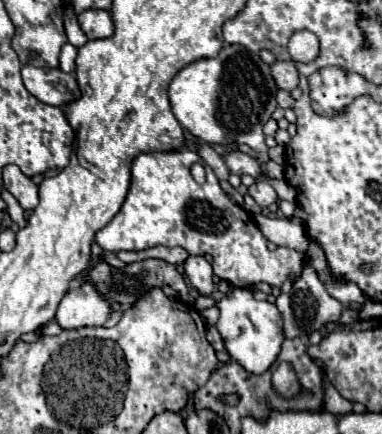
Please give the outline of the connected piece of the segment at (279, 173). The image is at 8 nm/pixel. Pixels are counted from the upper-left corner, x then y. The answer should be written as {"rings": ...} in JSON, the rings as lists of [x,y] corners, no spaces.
{"rings":[[[273,160],[261,165],[262,170],[272,178],[283,180],[285,179],[285,168],[277,164]]]}

